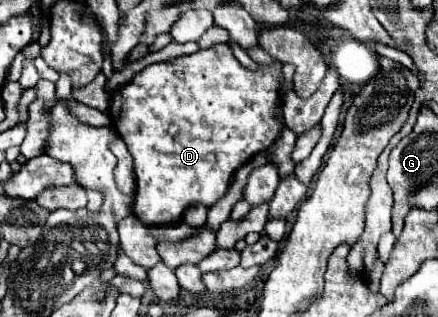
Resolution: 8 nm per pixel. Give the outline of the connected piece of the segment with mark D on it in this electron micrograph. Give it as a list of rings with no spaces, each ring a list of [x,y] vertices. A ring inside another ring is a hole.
[[[215,44],[189,56],[149,64],[137,72],[131,82],[111,94],[109,116],[113,118],[113,128],[125,140],[135,160],[137,192],[133,214],[137,214],[141,222],[147,226],[171,224],[181,220],[191,204],[213,206],[225,196],[235,170],[247,164],[255,154],[267,150],[281,136],[281,66],[283,64],[273,62],[271,66],[249,70],[239,64],[229,44]]]

